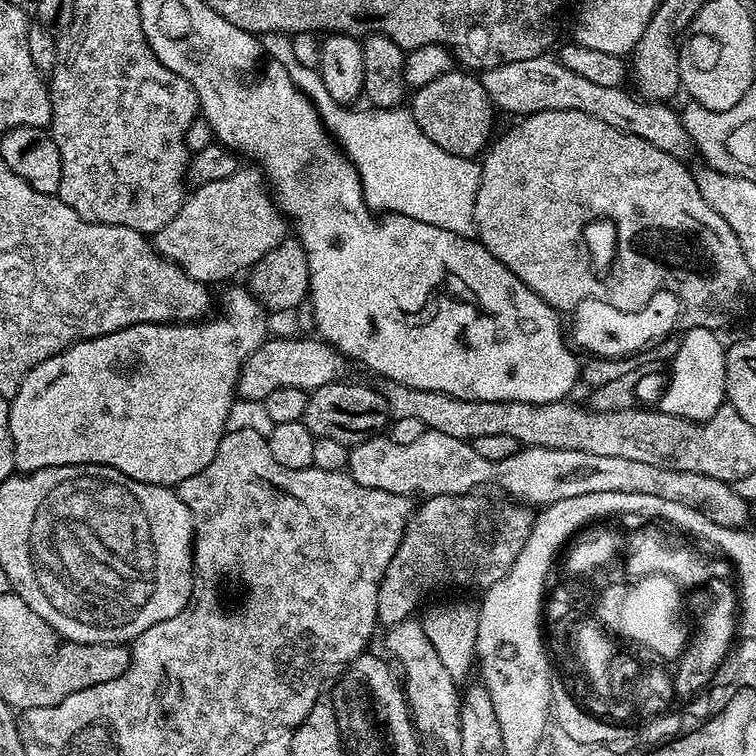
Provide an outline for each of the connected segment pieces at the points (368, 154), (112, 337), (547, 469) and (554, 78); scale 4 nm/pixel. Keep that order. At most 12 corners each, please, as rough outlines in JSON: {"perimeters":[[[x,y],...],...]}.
{"perimeters":[[[285,33],[264,51],[356,165],[369,208],[476,226],[480,164],[411,111],[348,112]],[[269,313],[135,324],[38,362],[15,471],[206,470]],[[426,430],[355,445],[348,475],[399,496],[487,484],[525,506],[654,494],[743,529],[726,480],[586,450],[521,447],[490,462]],[[555,55],[485,68],[499,111],[578,110],[688,162],[677,109]]]}

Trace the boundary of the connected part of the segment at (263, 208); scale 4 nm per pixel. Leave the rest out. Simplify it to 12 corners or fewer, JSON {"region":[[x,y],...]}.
{"region":[[263,171],[193,187],[156,251],[223,285],[270,254],[289,221]]}

